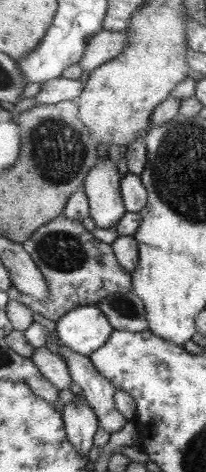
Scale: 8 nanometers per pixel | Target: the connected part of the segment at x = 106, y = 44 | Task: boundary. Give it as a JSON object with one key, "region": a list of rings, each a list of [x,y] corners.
{"region":[[[102,29],[89,39],[85,52],[77,64],[83,71],[93,71],[98,65],[103,65],[109,59],[113,59],[117,53],[121,53],[127,41],[125,31],[111,32]]]}

